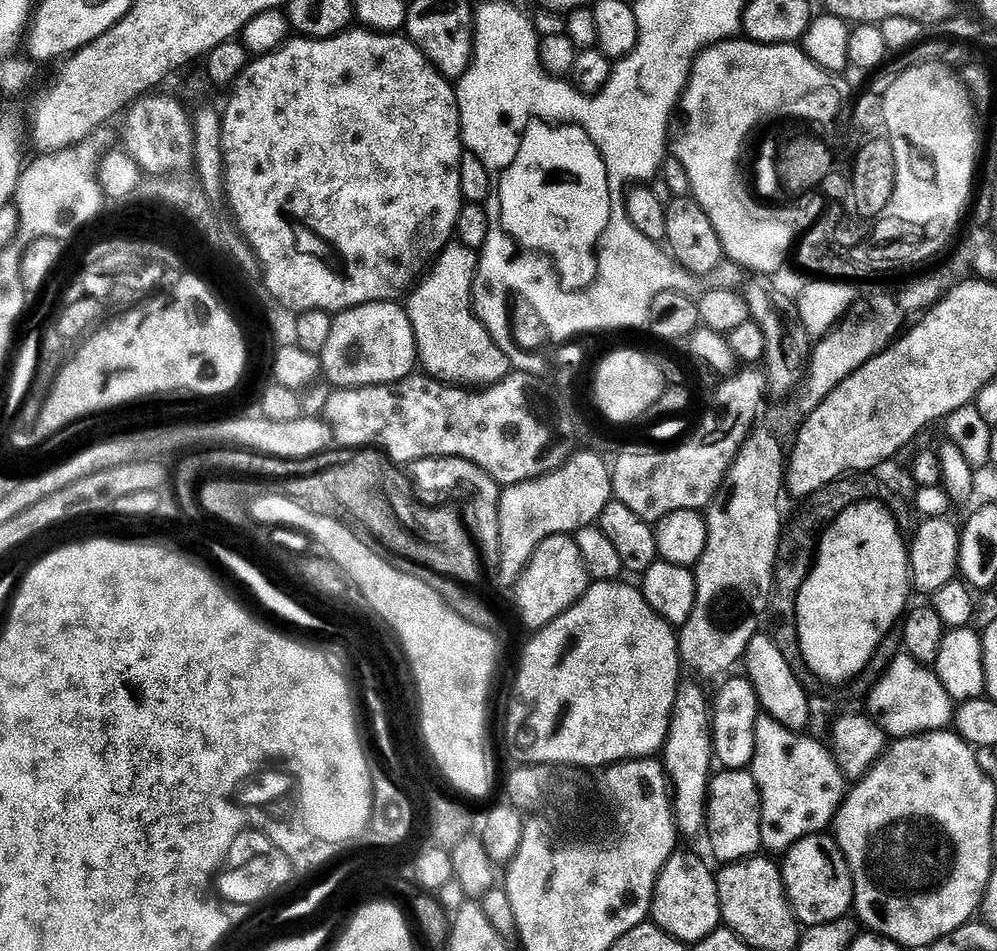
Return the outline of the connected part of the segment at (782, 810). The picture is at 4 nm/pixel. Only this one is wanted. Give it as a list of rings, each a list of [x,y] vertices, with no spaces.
[[[757,715],[750,771],[758,782],[762,845],[769,848],[769,853],[783,854],[802,838],[827,833],[833,827],[836,813],[846,799],[846,781],[825,745],[823,748],[808,734],[791,732],[773,716]]]

